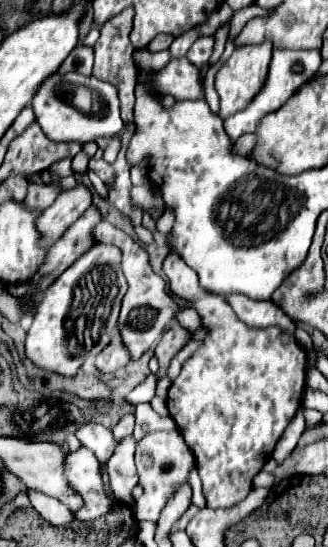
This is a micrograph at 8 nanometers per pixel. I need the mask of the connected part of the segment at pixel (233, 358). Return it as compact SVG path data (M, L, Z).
M177 255L163 263L169 289L201 317L207 337L185 361L167 393L167 409L187 447L193 451L203 481L207 507L231 507L251 491L251 479L261 471L281 433L301 407L307 375L307 351L279 327L251 329L235 319L231 305L199 287L195 271Z

